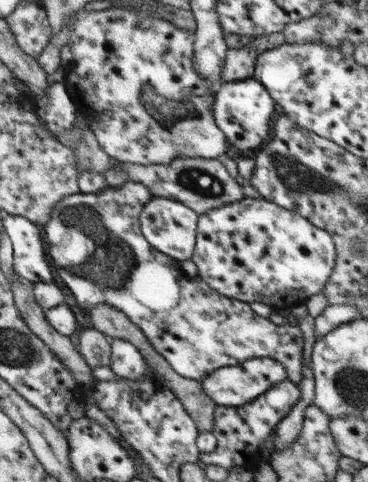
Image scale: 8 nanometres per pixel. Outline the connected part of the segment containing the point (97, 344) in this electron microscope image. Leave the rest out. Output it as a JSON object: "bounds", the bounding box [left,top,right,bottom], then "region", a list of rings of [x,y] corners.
{"bounds":[77,328,113,367],"region":[[[95,328],[80,329],[77,349],[90,367],[110,367],[113,362],[113,344]]]}

